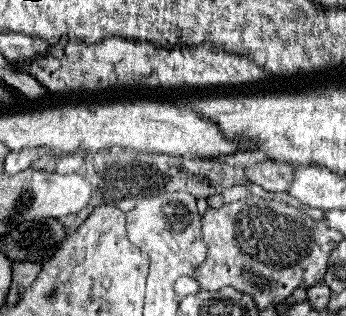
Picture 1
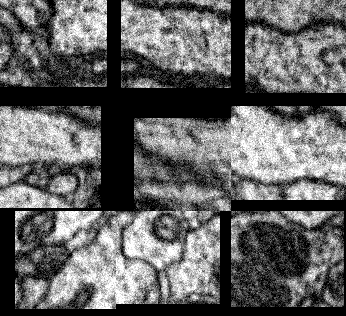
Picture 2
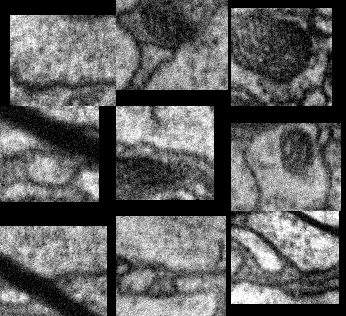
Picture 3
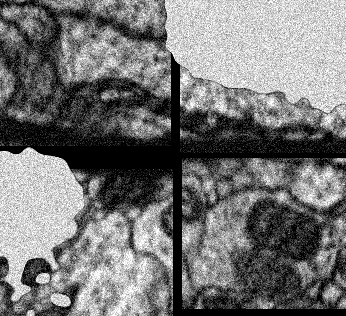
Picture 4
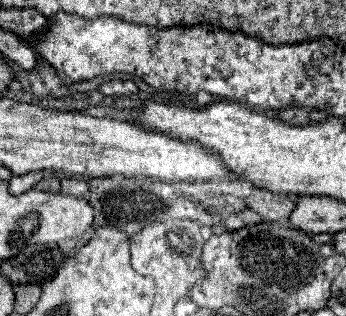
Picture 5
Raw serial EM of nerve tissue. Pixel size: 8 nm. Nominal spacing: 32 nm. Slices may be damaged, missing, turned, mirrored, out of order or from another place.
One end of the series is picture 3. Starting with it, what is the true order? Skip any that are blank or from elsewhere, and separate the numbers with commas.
3, 1, 5, 4, 2

